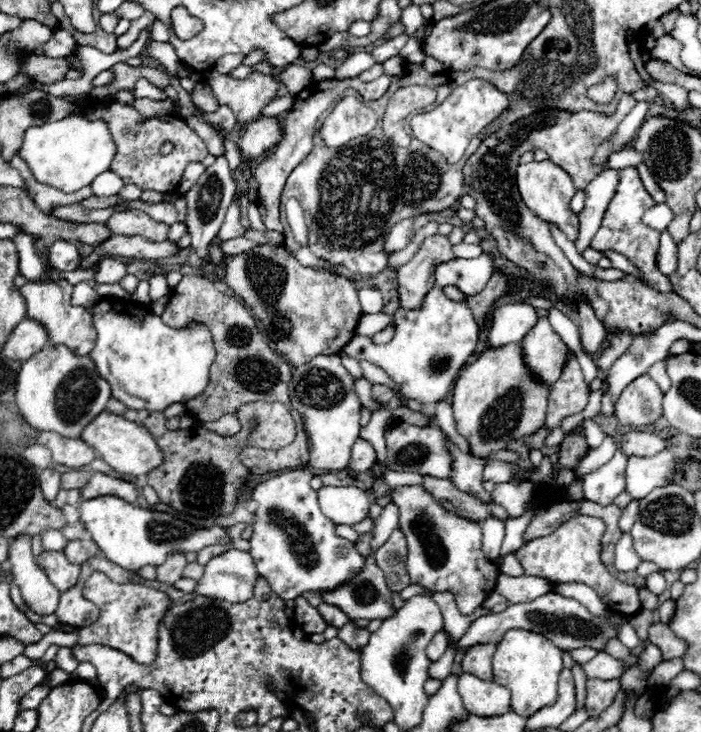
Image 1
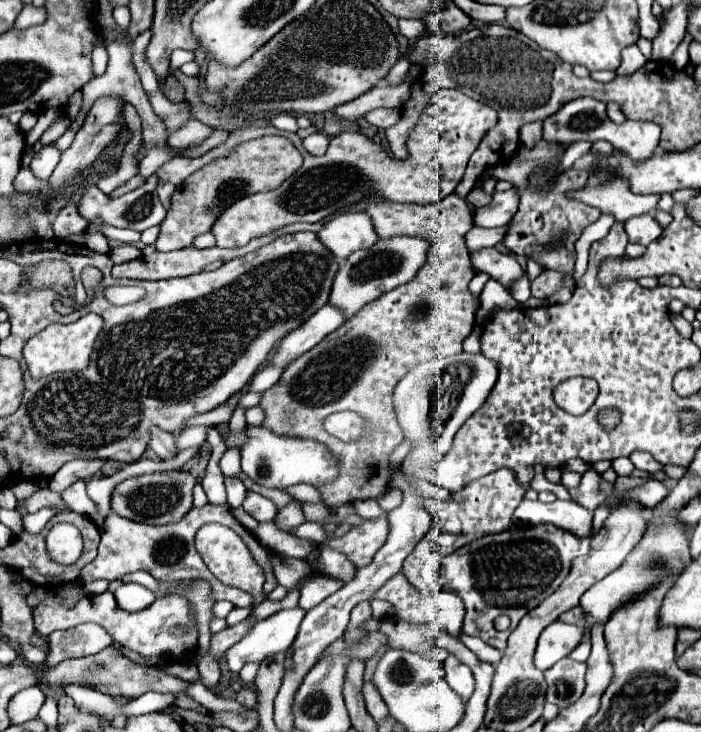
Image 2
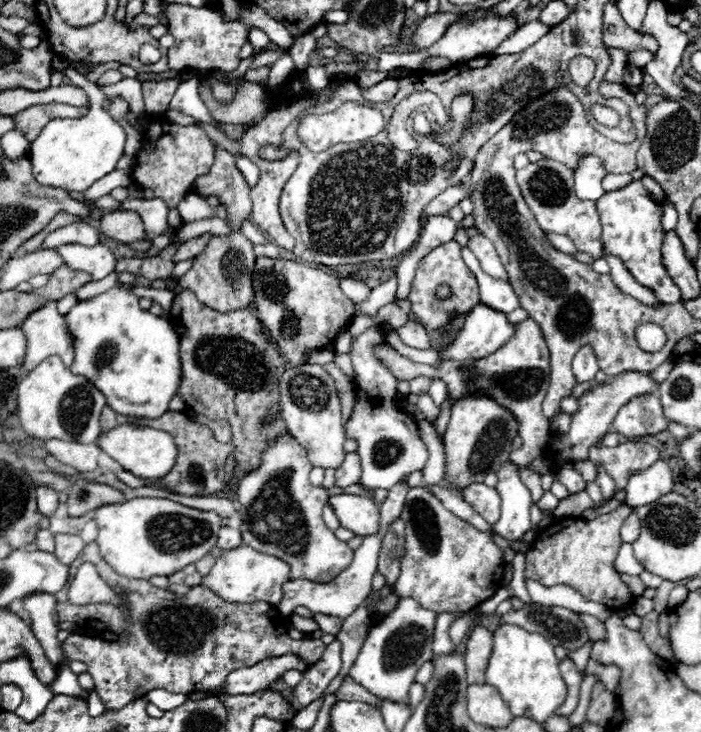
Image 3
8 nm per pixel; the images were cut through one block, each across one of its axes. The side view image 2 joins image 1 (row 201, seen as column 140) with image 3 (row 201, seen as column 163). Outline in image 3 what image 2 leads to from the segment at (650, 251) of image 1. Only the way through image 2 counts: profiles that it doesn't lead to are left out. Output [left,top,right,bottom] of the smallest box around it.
[596,180,680,304]

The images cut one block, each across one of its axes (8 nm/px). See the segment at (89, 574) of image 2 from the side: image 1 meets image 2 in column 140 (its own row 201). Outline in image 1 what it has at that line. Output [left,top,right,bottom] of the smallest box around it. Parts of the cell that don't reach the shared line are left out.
[516,160,578,242]

